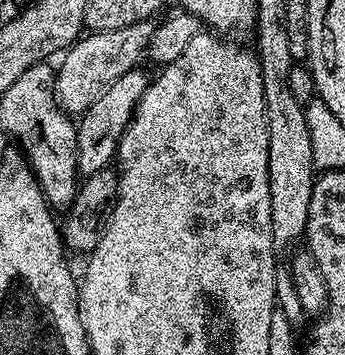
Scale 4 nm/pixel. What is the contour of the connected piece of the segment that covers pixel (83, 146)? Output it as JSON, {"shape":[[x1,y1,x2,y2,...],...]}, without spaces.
{"shape":[[134,68,106,87,97,100,89,106,84,114,80,115,77,126,77,173,81,176,88,176,106,169,110,165,109,160,114,159,118,151,121,135,133,121,133,113,145,95,151,78,145,75,141,68]]}

